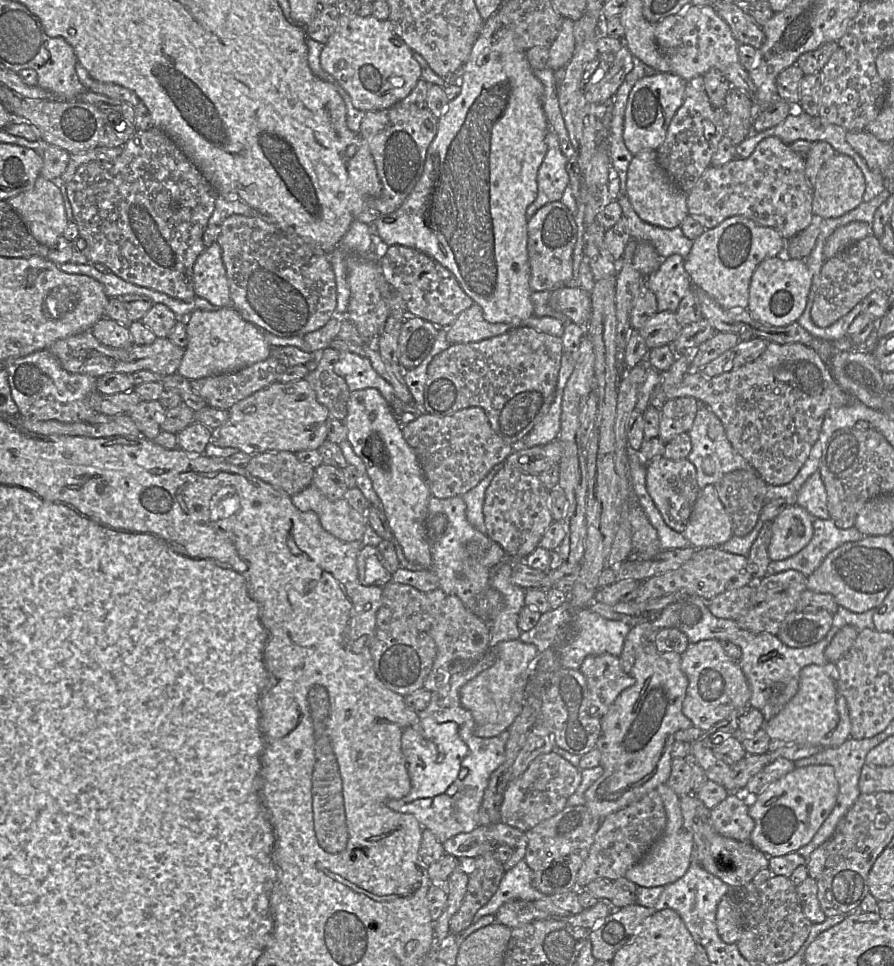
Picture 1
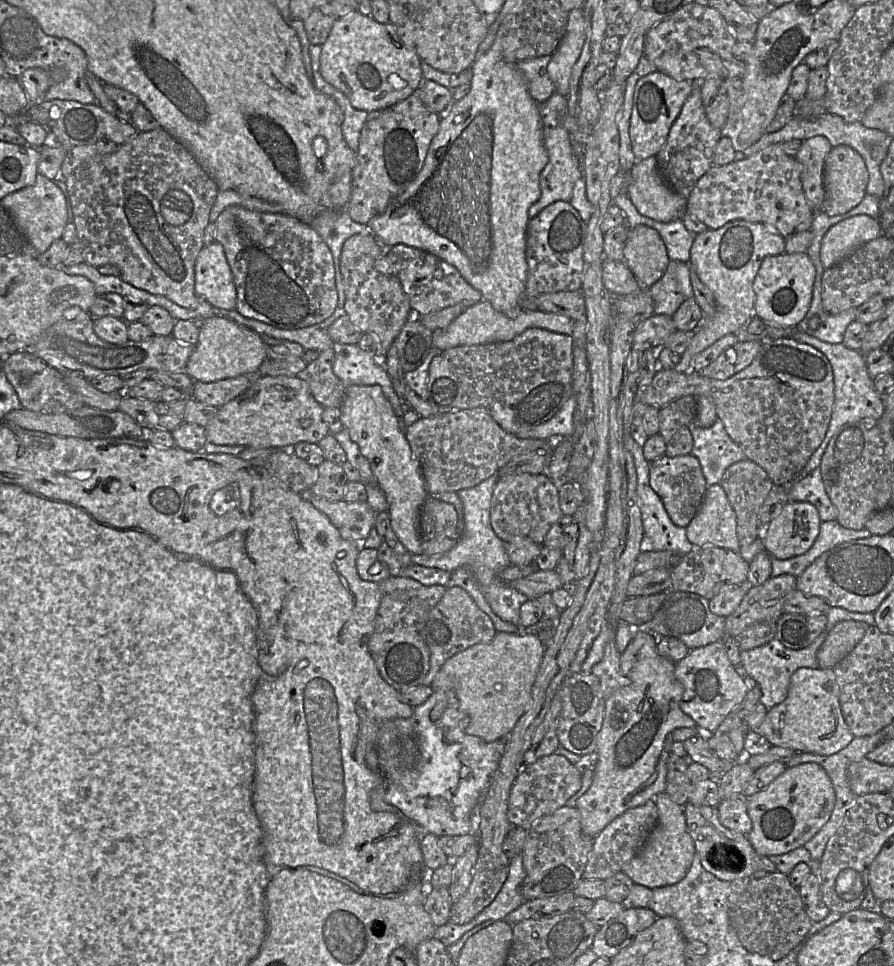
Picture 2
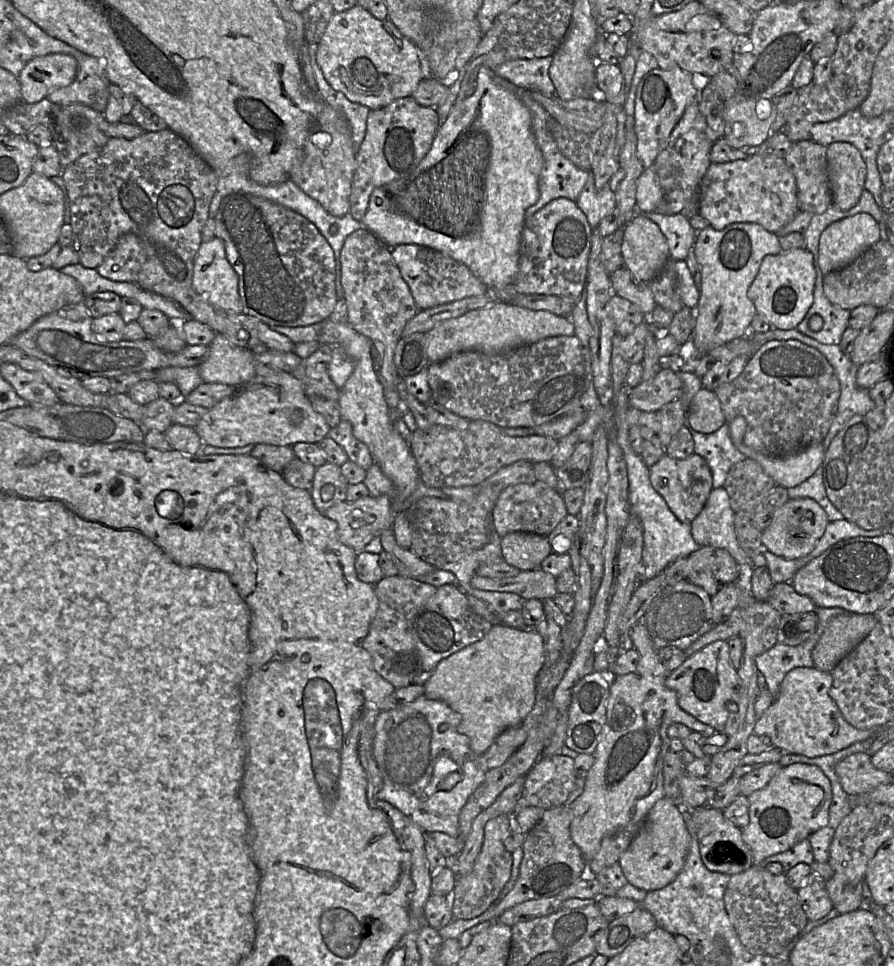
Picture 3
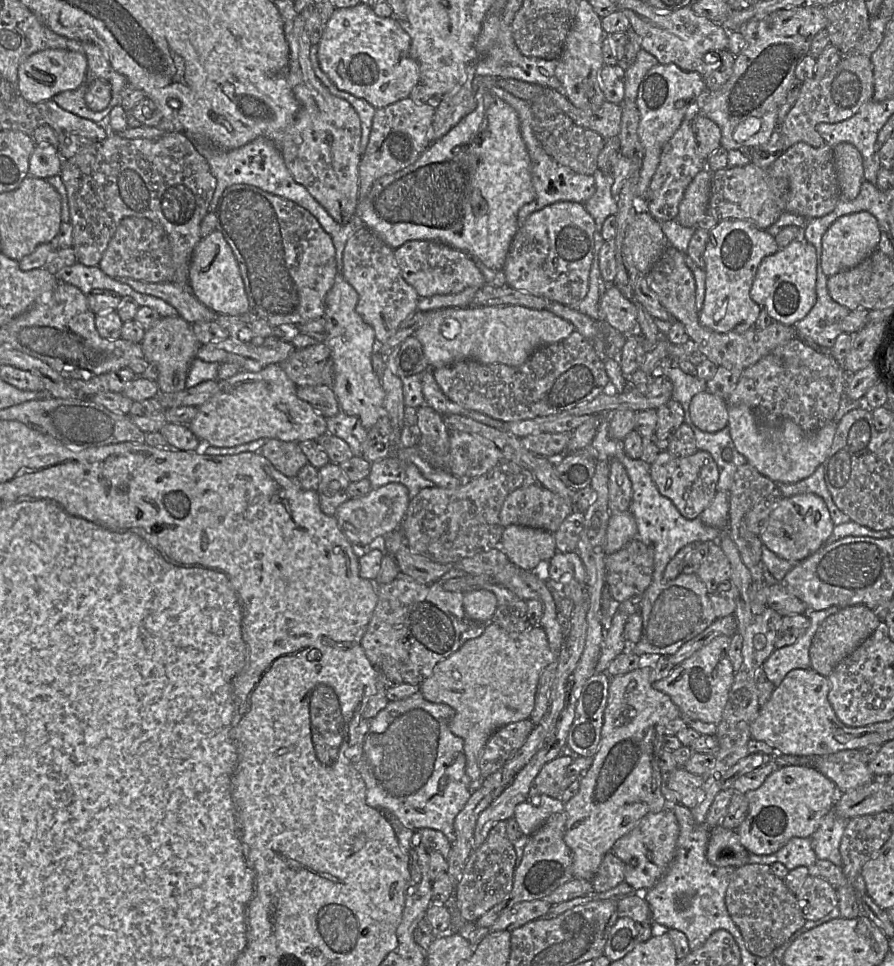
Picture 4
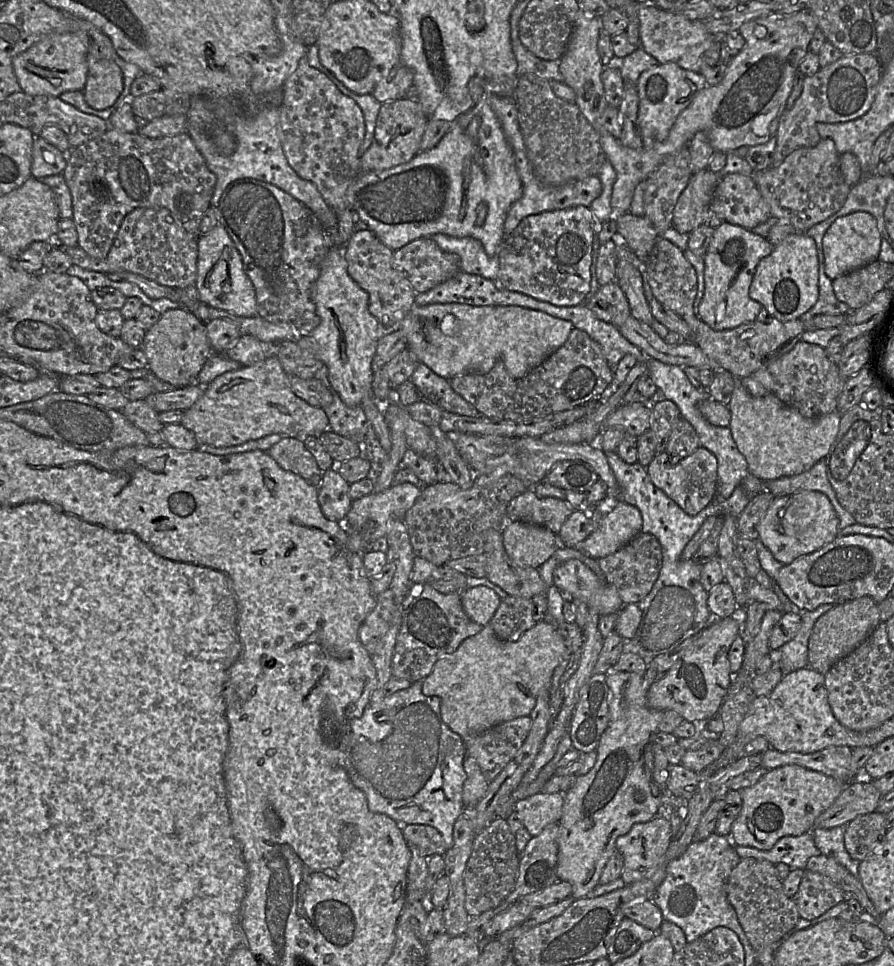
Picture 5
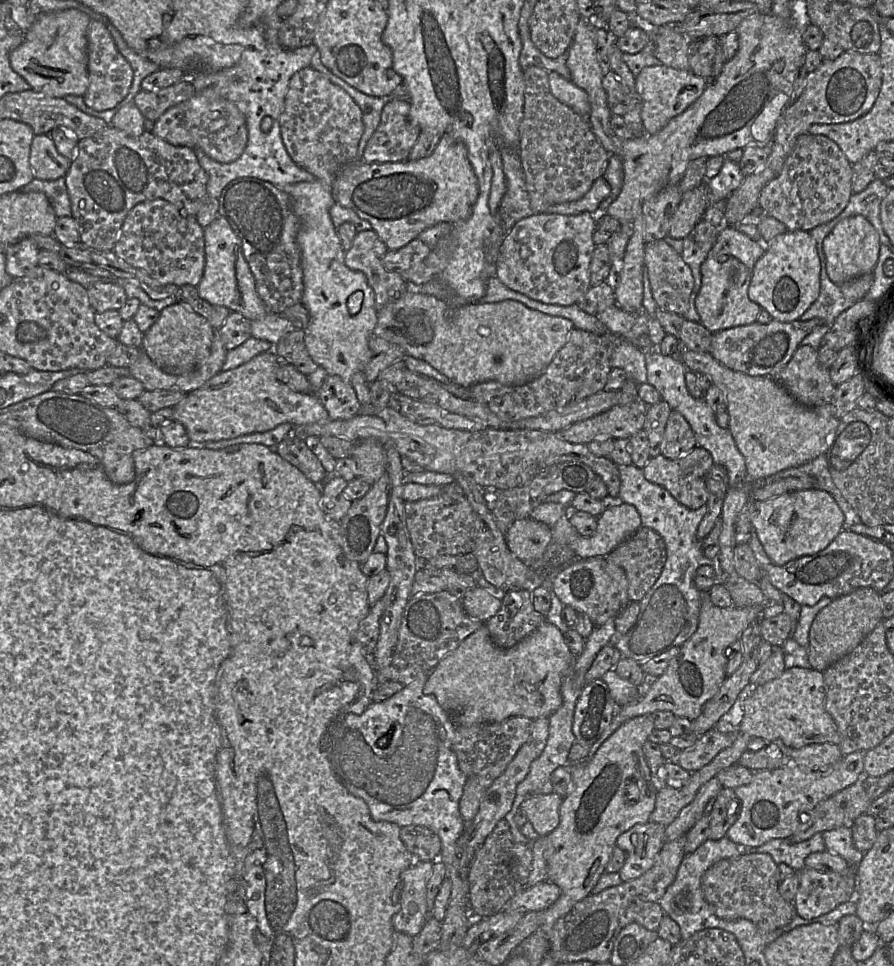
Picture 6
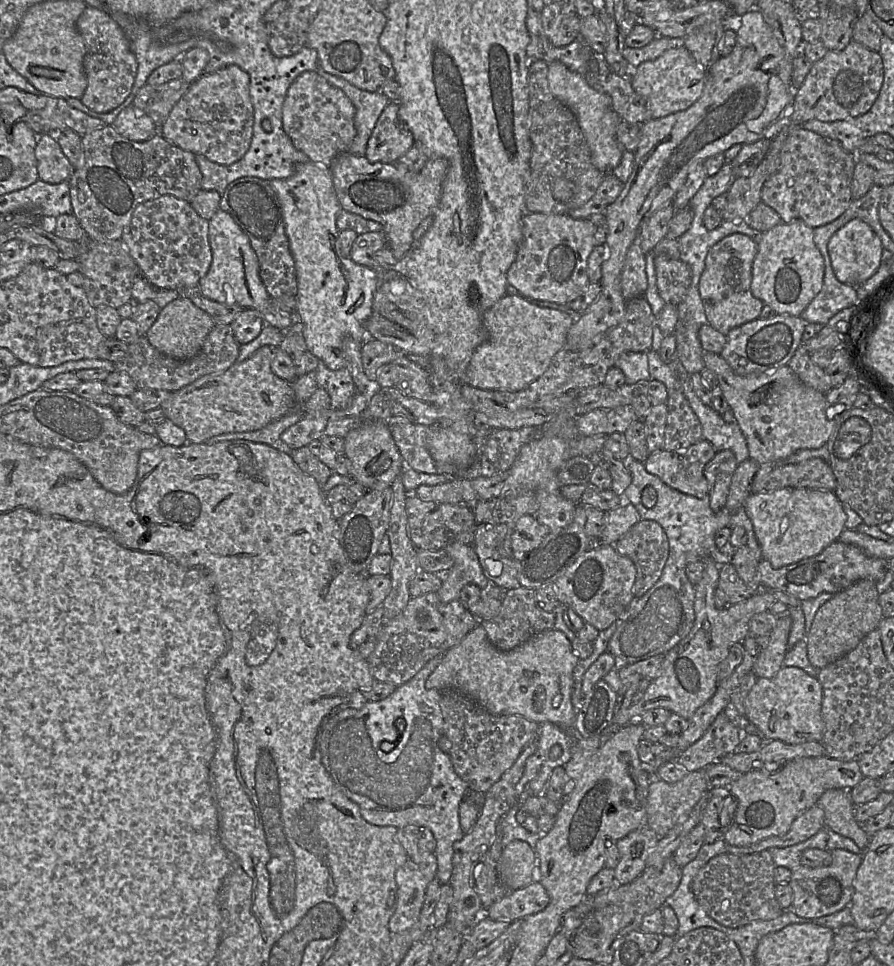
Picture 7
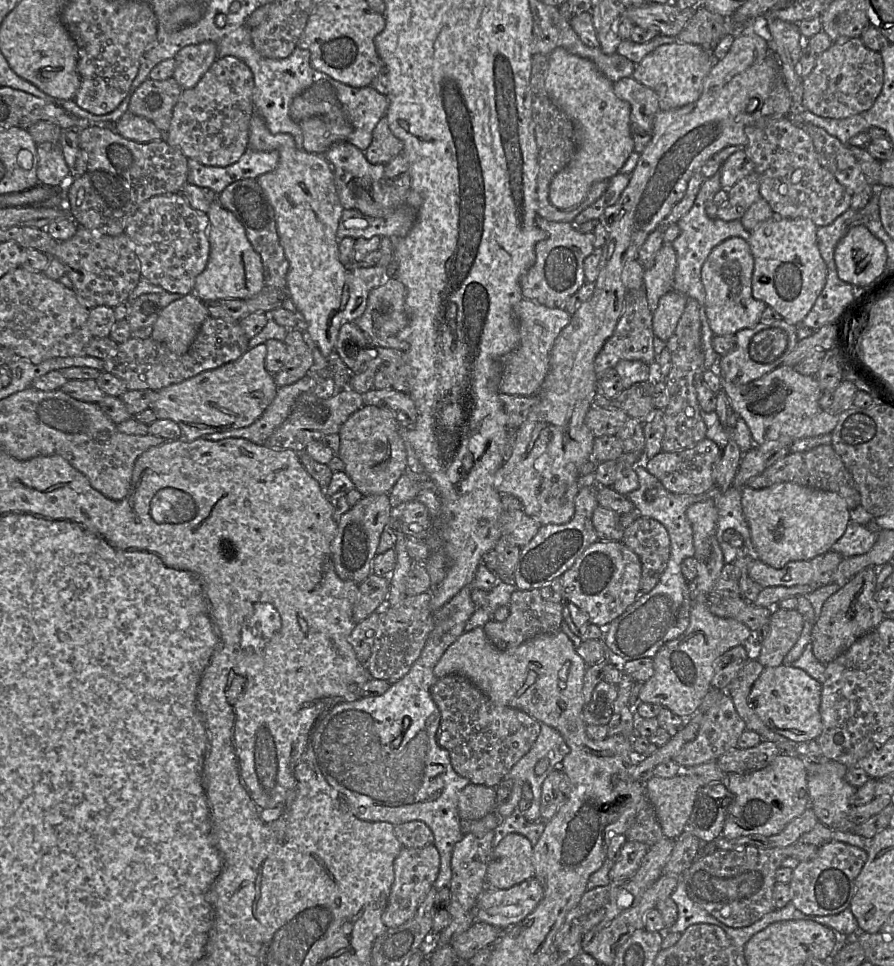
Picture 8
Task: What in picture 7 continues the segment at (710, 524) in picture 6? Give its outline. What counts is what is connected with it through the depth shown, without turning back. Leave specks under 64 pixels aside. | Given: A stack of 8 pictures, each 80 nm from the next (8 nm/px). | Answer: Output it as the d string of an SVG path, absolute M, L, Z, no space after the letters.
M722 450L715 454L705 466L704 475L708 482L710 508L720 511L725 505L730 484L738 463L731 450Z

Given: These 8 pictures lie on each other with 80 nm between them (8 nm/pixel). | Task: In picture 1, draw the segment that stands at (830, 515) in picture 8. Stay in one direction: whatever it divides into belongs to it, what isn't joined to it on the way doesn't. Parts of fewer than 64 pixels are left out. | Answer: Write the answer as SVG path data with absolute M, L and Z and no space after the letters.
M789 505L771 522L772 538L768 547L771 561L785 560L801 551L812 539L814 518L806 509Z

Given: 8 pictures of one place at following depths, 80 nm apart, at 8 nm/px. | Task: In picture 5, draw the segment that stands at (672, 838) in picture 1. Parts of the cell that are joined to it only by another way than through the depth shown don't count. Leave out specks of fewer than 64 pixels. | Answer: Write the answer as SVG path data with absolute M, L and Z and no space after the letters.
M667 814L634 824L627 834L618 837L615 847L623 857L620 878L624 883L630 885L649 875L664 860L671 838Z

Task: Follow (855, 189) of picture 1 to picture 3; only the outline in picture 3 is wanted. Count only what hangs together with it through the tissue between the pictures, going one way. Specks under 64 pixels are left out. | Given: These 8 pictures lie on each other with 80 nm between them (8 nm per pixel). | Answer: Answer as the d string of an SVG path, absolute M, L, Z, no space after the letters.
M849 142L830 144L827 172L832 205L842 211L850 210L865 190L867 169L860 151Z

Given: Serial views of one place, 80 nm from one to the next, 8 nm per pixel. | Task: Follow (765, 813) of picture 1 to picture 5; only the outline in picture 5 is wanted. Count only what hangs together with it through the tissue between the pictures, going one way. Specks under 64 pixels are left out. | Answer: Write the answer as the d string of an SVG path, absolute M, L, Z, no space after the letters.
M798 765L768 770L755 785L739 790L742 809L732 825L730 838L737 846L767 851L782 837L813 833L816 818L833 804L848 784Z

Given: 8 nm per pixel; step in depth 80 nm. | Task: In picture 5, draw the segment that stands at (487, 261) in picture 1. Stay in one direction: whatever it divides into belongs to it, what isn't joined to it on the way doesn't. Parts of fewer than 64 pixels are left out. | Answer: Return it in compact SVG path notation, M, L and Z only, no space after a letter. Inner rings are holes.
M484 95L467 113L462 115L431 149L421 151L410 161L382 171L360 173L347 189L346 197L350 209L367 224L376 237L387 247L395 251L409 242L434 234L453 237L471 237L481 242L488 256L498 256L505 239L504 222L511 205L523 193L512 148L506 140L501 123ZM477 117L479 129L475 137L469 136L465 129L469 122ZM486 203L487 217L482 225L477 225L477 207Z

